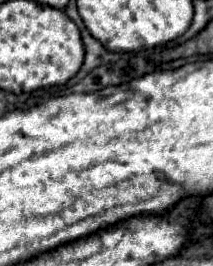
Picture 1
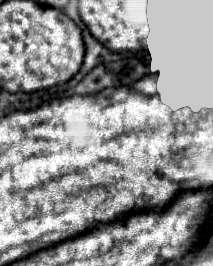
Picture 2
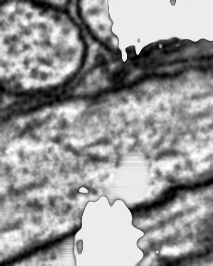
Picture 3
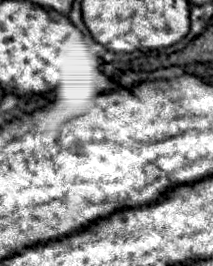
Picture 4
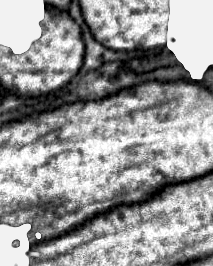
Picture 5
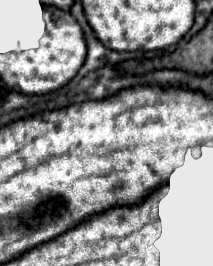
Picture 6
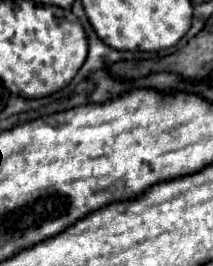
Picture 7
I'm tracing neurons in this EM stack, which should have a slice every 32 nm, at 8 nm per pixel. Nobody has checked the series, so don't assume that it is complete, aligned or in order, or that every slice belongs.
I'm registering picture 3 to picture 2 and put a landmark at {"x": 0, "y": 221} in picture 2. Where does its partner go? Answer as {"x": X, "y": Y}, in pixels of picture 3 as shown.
{"x": 0, "y": 221}

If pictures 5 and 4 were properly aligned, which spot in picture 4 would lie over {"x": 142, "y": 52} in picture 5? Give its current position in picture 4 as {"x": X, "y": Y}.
{"x": 142, "y": 53}

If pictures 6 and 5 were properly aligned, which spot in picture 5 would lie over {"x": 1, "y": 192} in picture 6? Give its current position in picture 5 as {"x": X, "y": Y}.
{"x": 0, "y": 190}

